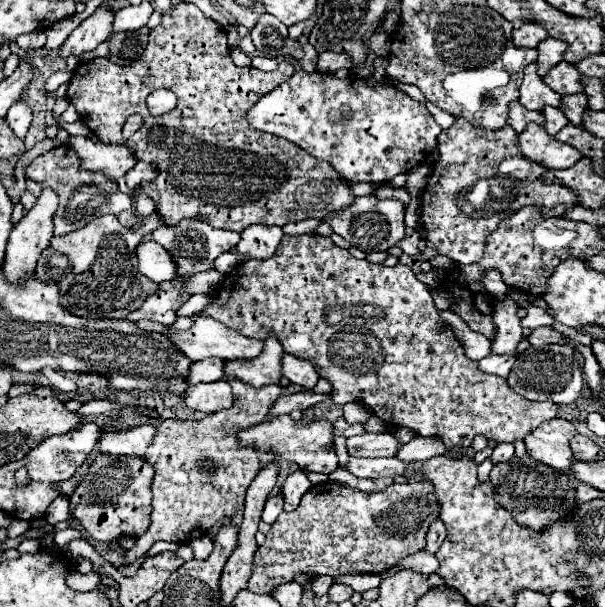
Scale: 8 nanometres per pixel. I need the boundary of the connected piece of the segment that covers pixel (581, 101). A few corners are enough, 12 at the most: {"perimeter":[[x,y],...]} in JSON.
{"perimeter":[[584,92],[564,96],[564,112],[568,120],[580,126],[588,110]]}

